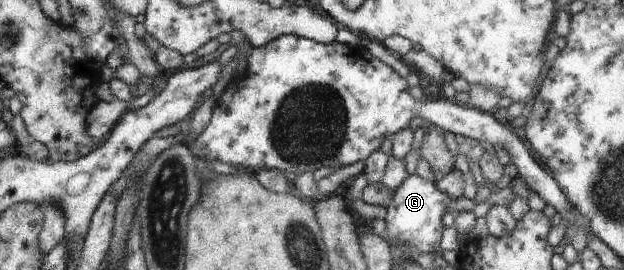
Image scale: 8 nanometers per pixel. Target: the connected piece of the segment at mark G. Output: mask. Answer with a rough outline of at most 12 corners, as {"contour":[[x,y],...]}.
{"contour":[[419,174],[394,190],[386,236],[440,249],[452,199]]}

